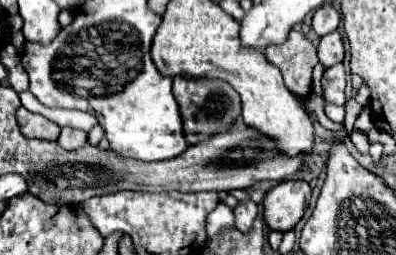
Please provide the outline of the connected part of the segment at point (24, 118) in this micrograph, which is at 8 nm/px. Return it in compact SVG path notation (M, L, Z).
M19 107L17 111L17 121L21 127L21 133L27 139L47 139L47 141L55 141L61 133L61 127L49 119L45 119L43 115L31 113L23 107Z

